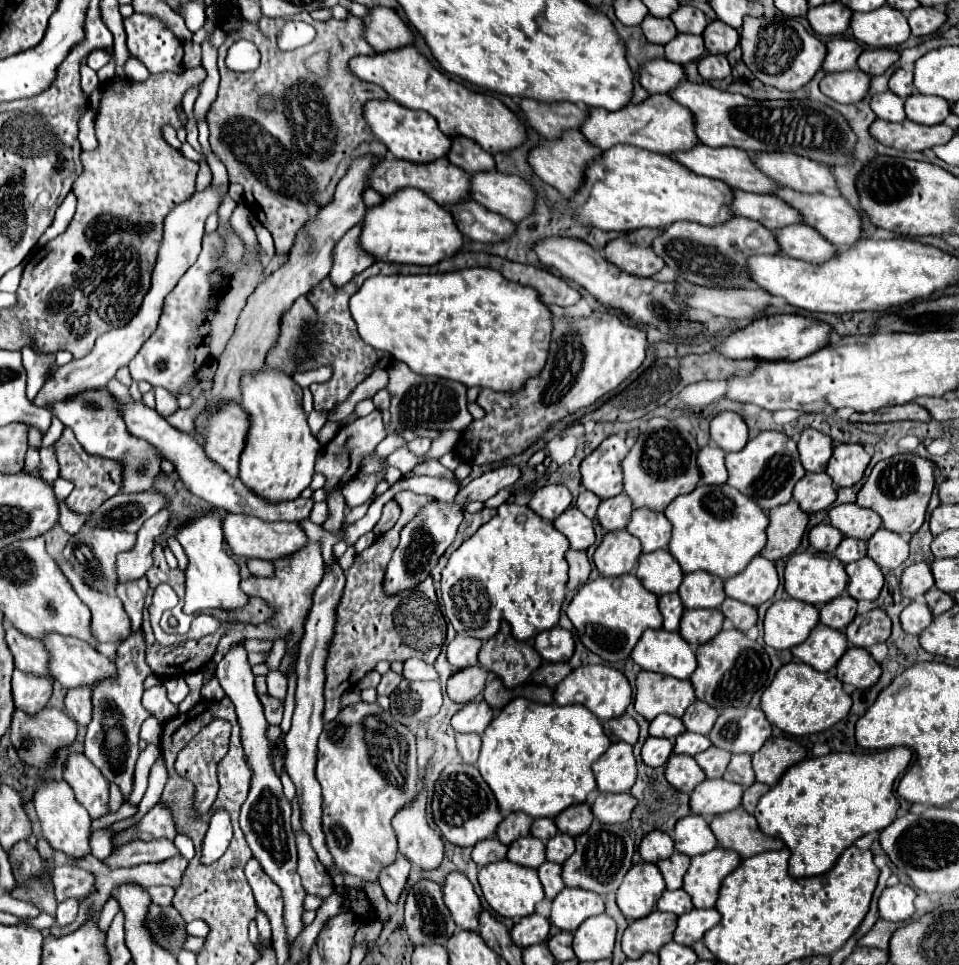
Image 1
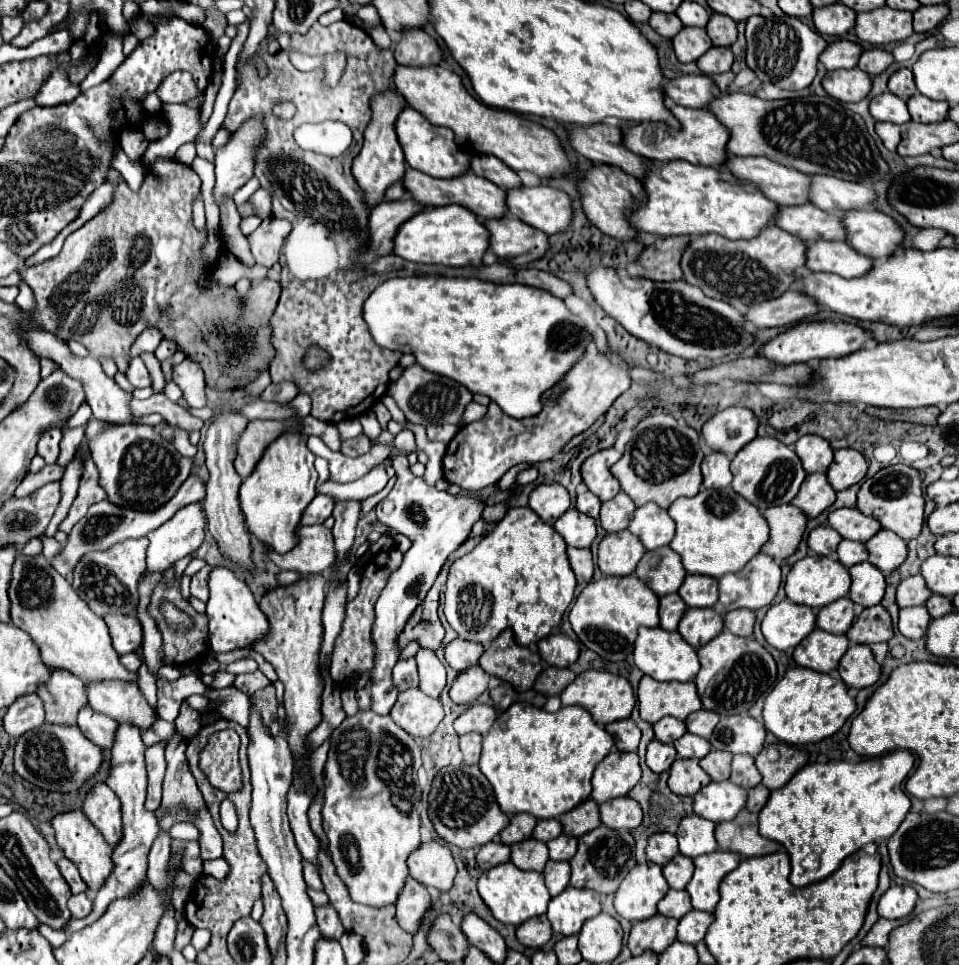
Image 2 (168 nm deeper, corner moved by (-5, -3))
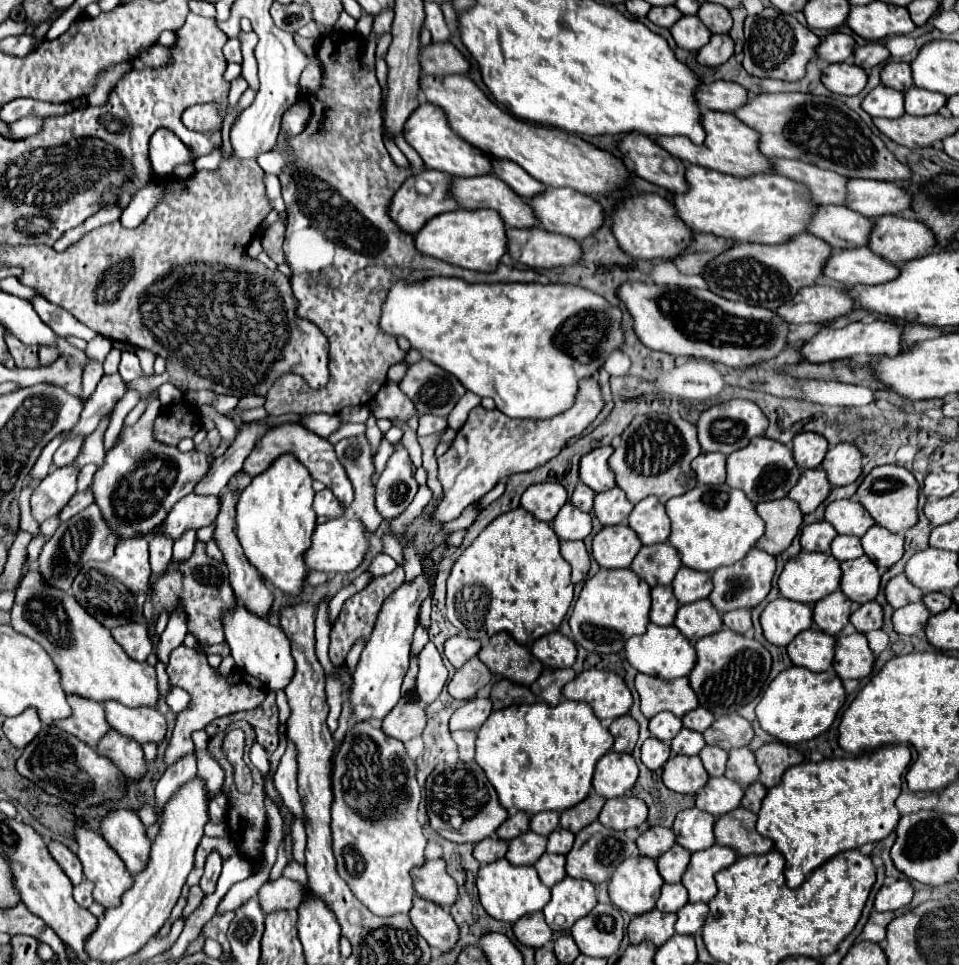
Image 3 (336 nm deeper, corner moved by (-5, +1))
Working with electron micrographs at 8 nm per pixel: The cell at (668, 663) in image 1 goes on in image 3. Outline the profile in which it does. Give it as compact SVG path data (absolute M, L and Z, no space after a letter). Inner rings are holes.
M648 623L648 631L644 635L630 637L626 641L624 653L626 653L628 663L634 669L638 669L640 673L646 673L646 675L662 677L666 681L678 679L678 677L688 677L696 665L696 649L692 647L692 643L686 637L682 637L682 633L674 625L660 627L660 625Z

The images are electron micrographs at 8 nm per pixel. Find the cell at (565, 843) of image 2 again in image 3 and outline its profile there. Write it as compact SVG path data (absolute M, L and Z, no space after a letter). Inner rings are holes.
M558 827L554 833L548 835L548 847L546 847L546 851L548 853L566 855L572 849L572 843L574 843L574 833Z

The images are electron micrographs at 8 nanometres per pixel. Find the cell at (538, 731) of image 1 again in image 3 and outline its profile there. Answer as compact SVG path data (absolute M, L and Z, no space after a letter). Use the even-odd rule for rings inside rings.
M560 701L556 707L546 703L510 705L502 711L492 711L486 723L478 731L476 763L484 769L488 781L494 785L504 809L516 807L528 815L540 811L564 811L580 803L592 789L592 773L596 761L612 749L614 737L594 717L590 705L580 701Z

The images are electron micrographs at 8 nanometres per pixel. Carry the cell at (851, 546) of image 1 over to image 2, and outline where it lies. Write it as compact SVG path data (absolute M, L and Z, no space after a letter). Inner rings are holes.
M844 539L840 545L838 545L838 559L844 567L852 567L856 563L862 563L868 559L868 553L866 553L866 545L860 543L860 541L850 541L850 539Z

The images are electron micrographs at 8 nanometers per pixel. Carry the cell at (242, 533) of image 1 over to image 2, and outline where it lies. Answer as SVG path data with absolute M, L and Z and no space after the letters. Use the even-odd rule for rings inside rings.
M324 525L298 527L298 545L290 553L270 553L270 549L264 547L264 555L280 569L298 573L322 573L332 567L336 559L332 533Z

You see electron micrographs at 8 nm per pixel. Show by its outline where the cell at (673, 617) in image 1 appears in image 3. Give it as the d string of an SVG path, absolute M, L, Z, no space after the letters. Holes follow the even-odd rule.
M654 587L652 589L652 609L650 609L650 621L654 625L670 625L676 617L680 603L672 593L672 587Z

